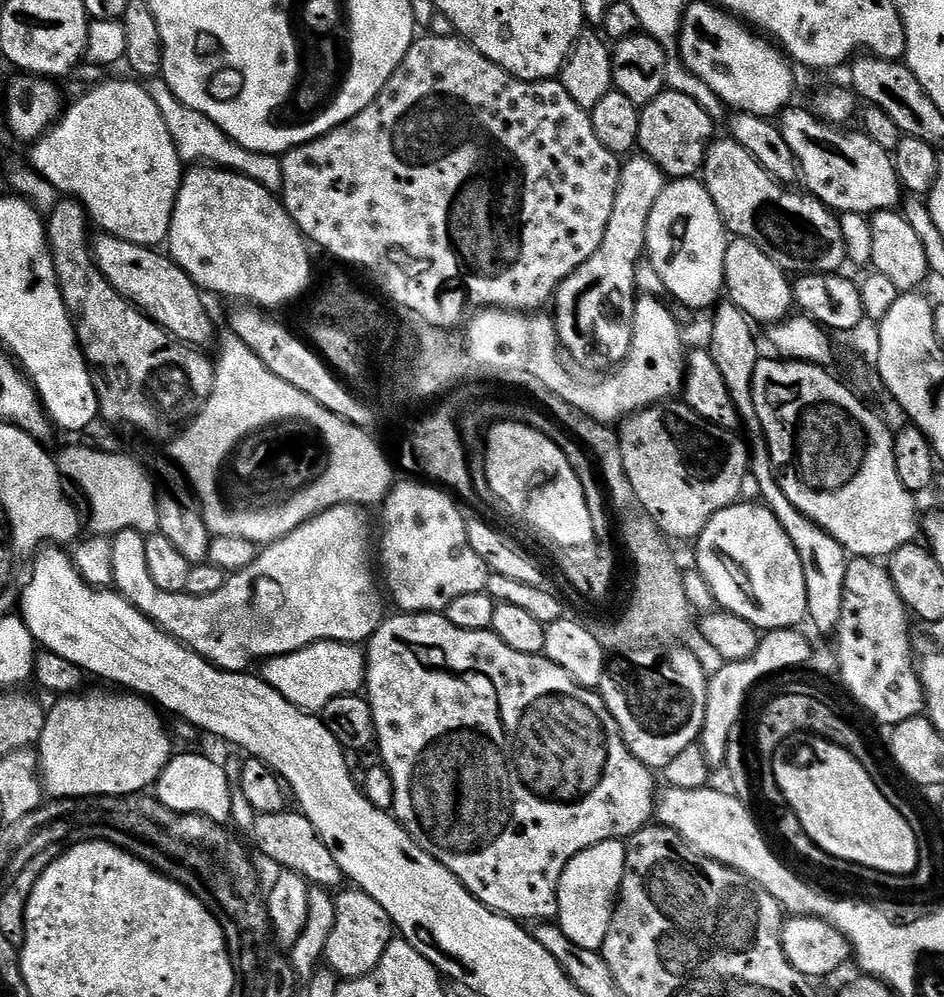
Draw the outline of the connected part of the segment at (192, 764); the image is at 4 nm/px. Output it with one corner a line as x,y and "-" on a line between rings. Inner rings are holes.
173,755
164,767
164,773
154,785
155,792
157,796
155,799
170,810
193,816
205,816
216,826
224,826
232,816
233,781
231,784
223,766
215,764
208,756

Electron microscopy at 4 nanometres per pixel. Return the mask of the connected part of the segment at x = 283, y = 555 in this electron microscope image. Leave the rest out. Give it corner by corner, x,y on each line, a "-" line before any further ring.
354,504
327,508
273,544
263,545
250,566
241,572
231,573
220,589
205,596
192,596
185,591
171,592
154,586
154,578
150,578
150,570
146,570
145,533
135,530
118,532
111,537
114,588
143,616
153,620
167,636
174,637
179,644
186,645
191,652
197,652
215,668
227,672
243,672
251,669
255,660
264,662
273,656
284,656
310,644
318,644
321,640
359,645
371,640
386,619
384,604
380,601
382,588
377,573
376,576
372,573
374,556
368,553
368,520
364,512
363,507

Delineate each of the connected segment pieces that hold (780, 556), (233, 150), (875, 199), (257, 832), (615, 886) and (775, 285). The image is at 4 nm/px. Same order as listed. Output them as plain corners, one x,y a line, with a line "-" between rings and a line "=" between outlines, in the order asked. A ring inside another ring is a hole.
737,502
726,510
718,510
714,518
702,529
695,541
695,567
704,575
717,605
723,611
732,612
738,618
750,622
757,630
773,632
779,628
795,628
805,623
806,574
802,574
802,558
794,550
794,542
782,530
778,518
763,503
744,504
=
152,78
147,81
146,87
150,98
154,98
154,106
166,121
166,130
170,130
170,138
174,138
174,146
178,150
181,161
188,166
204,165
227,168
230,172
237,172
239,176
250,178
258,182
266,190
279,193
284,186
280,156
271,156
269,152
255,152
246,150
238,142
234,142
222,131
214,121
206,118
198,110
186,106
170,90
170,86
162,78
=
795,106
779,113
778,127
800,168
803,187
833,213
886,212
901,203
902,189
892,153
882,150
878,142
870,142
863,131
848,132
852,130
823,124
807,107
=
285,810
268,815
258,814
254,819
254,840
259,845
259,850
280,864
279,867
302,875
315,887
334,890
344,882
343,872
335,862
334,856
314,830
313,823
303,813
=
622,840
598,842
582,850
569,862
560,875
560,885
556,888
556,920
570,942
583,946
585,950
600,952
603,949
625,870
626,844
=
729,239
724,263
724,288
727,299
742,309
749,320
757,325
771,326
789,319
794,308
792,286
789,273
779,268
770,258
766,258
766,254
762,254
758,246
748,240

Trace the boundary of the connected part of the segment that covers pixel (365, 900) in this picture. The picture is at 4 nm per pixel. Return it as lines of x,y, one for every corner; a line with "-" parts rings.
351,891
335,897
334,930
330,930
323,955
327,967
344,980
369,973
378,964
378,959
382,958
386,946
394,939
394,925
386,910
382,910
382,906
378,906
370,894

